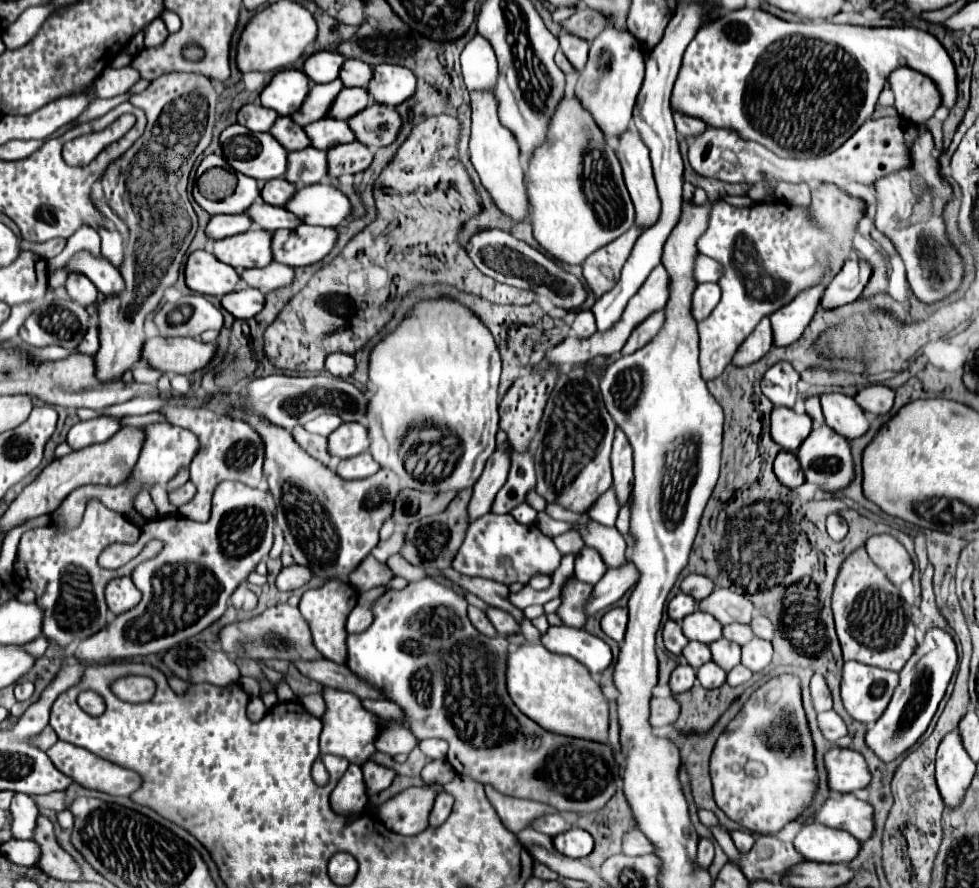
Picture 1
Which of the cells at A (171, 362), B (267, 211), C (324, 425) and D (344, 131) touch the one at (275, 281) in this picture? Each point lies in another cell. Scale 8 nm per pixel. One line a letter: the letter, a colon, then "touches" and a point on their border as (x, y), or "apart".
A: apart
B: apart
C: apart
D: apart

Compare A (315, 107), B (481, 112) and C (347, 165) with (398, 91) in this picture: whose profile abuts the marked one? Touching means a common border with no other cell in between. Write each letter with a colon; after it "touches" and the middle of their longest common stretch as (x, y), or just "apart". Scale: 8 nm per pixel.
A: apart
B: apart
C: apart

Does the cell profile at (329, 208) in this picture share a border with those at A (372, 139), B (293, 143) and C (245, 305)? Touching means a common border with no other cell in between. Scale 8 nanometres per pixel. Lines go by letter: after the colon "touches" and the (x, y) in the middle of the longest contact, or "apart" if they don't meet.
A: apart
B: apart
C: apart

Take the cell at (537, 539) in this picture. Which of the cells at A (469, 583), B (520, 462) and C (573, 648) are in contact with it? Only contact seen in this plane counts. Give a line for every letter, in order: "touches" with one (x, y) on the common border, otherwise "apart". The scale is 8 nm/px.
A: touches (478, 576)
B: touches (499, 513)
C: apart

